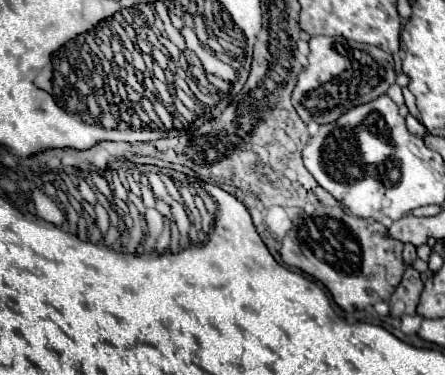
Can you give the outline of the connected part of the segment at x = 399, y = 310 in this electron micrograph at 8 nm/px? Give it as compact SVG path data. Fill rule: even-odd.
M407 267L401 283L397 285L395 293L389 299L391 317L401 317L405 313L415 315L415 307L419 303L421 291L423 291L423 283L419 279L419 273L413 267Z

